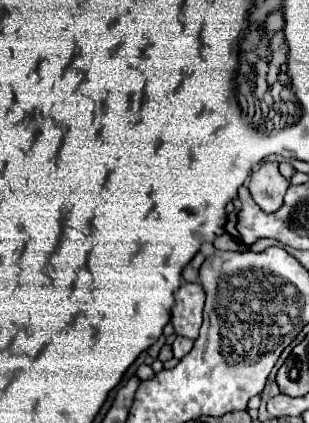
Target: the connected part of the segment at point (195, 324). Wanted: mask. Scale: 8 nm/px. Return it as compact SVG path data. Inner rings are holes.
M182 283L174 291L172 307L172 327L176 335L196 339L202 325L202 307L204 307L204 289L200 283Z

